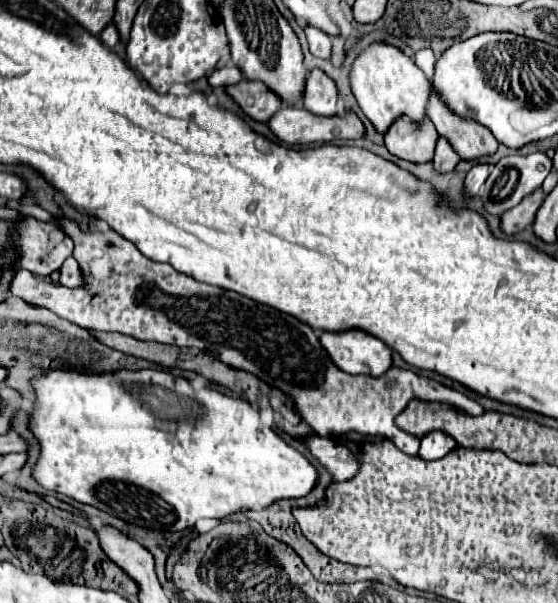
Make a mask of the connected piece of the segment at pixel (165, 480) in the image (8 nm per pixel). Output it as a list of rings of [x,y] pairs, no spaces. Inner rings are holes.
[[[51,370],[33,378],[37,404],[31,418],[31,430],[41,442],[41,456],[33,468],[33,476],[43,488],[91,504],[125,522],[131,520],[135,526],[179,532],[193,528],[199,518],[223,520],[241,510],[267,508],[283,498],[303,498],[319,482],[317,468],[273,428],[265,426],[259,412],[253,410],[249,402],[241,398],[233,400],[213,388],[197,392],[185,378],[163,370],[141,370],[137,380],[161,384],[179,396],[195,400],[203,408],[203,416],[193,418],[191,424],[165,424],[129,396],[113,376]]]

